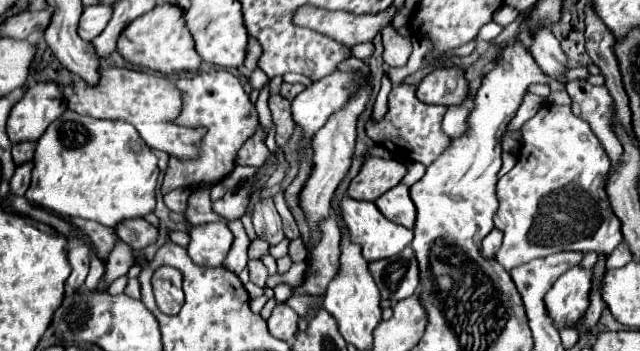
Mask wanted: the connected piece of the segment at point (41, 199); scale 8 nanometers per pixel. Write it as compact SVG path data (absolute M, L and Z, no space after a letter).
M66 110L40 136L34 150L32 184L26 198L60 216L86 218L104 226L154 212L158 164L132 124L100 120Z

